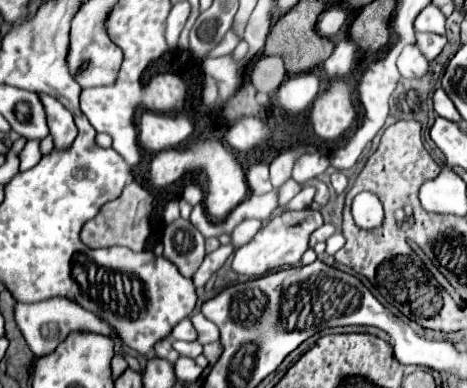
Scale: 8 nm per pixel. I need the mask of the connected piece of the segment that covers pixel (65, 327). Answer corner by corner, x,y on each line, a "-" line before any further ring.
50,298
50,300
42,300
42,302
36,302
36,304
22,304
18,302
16,304
16,322
18,322
18,328
22,330
30,350
34,352
34,356
46,356
50,352
54,352
54,348
66,340
66,336
74,330
90,330
90,332
96,332
96,334
114,334
114,330
104,324
102,320
98,320
92,312
84,310
82,306
78,306
76,302
68,300
68,298

